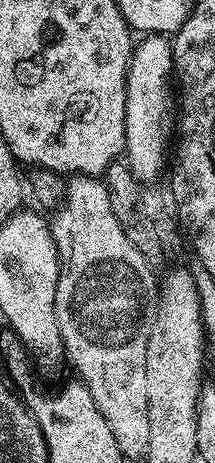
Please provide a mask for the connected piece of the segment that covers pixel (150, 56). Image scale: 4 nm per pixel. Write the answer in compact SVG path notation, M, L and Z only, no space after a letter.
M143 34L133 44L130 53L130 68L126 74L126 146L124 159L130 171L139 181L154 179L162 171L166 159L166 146L172 143L170 106L176 99L170 96L171 76L174 70L174 48L165 35Z

